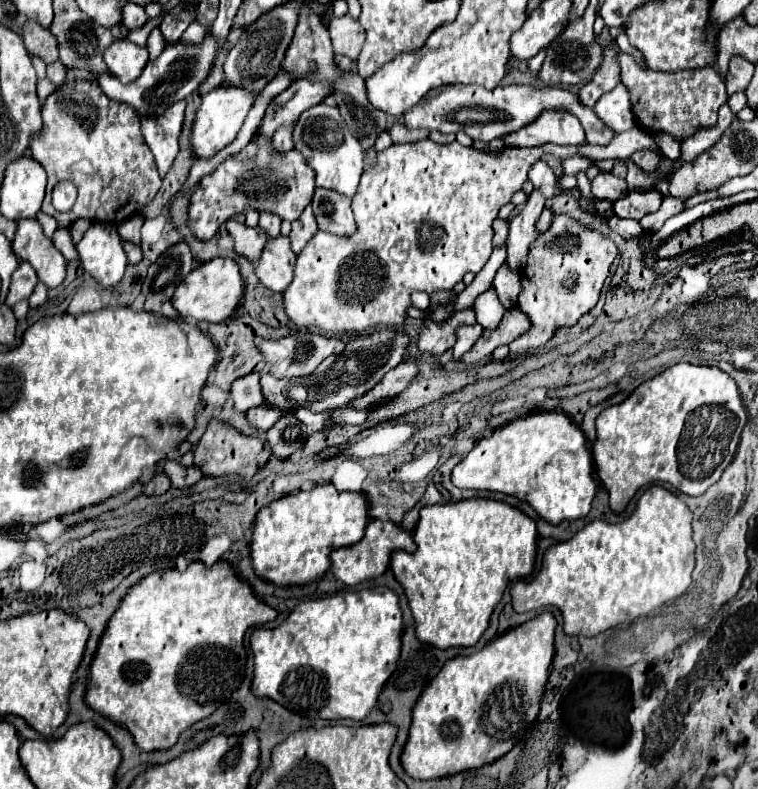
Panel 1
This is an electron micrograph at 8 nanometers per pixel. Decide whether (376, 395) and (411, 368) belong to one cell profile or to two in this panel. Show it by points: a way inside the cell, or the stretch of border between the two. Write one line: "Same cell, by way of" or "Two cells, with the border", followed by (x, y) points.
Same cell, by way of (391, 380)

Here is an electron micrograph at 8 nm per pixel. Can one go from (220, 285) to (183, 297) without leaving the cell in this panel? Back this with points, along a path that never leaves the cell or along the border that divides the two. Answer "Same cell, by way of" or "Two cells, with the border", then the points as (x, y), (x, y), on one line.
Same cell, by way of (203, 291)

